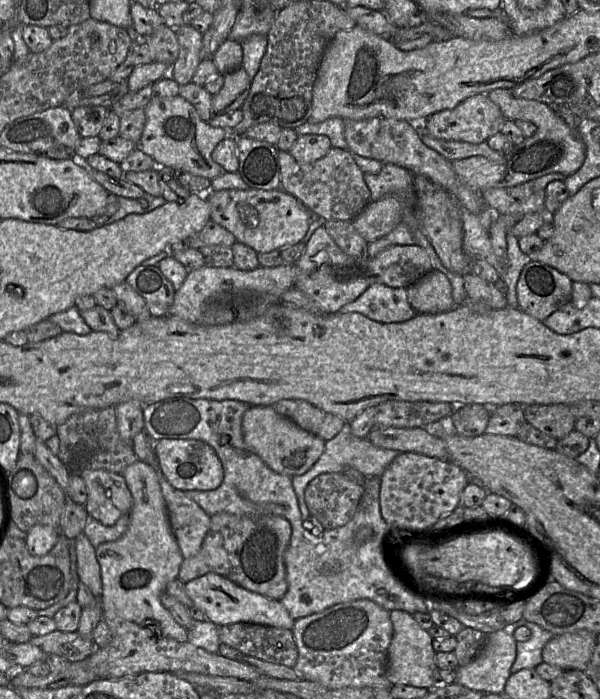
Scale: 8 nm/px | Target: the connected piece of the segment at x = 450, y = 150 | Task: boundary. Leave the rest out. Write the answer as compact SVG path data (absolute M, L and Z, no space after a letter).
M422 134L421 138L427 147L435 150L449 161L481 156L496 162L502 161L504 155L507 155L491 149L487 141L472 144L463 141L436 139L427 134Z

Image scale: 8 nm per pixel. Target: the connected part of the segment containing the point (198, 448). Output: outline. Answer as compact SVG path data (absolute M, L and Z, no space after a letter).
M161 439L155 442L154 452L158 470L167 482L181 491L210 491L223 482L224 470L215 450L207 443L194 439Z

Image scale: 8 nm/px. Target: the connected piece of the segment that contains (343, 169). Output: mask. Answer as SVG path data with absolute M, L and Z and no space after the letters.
M331 148L326 156L309 164L298 163L290 152L278 152L281 190L295 196L313 215L326 221L353 220L371 201L364 173L348 149Z

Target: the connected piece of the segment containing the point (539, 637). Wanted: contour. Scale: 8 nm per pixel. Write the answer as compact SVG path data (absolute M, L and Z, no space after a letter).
M524 618L520 619L507 628L511 632L520 626L527 627L531 631L528 641L516 643L516 658L511 668L511 673L515 673L525 668L535 668L543 662L542 651L547 642L553 637L552 633L545 630L536 623L529 622Z

